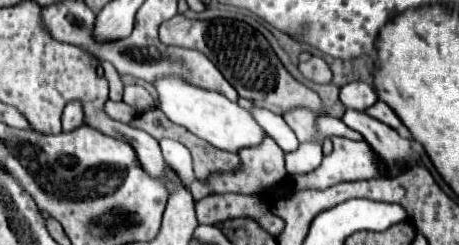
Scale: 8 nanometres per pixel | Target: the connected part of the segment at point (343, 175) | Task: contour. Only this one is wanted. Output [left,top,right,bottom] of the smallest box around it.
[290,137,378,189]

